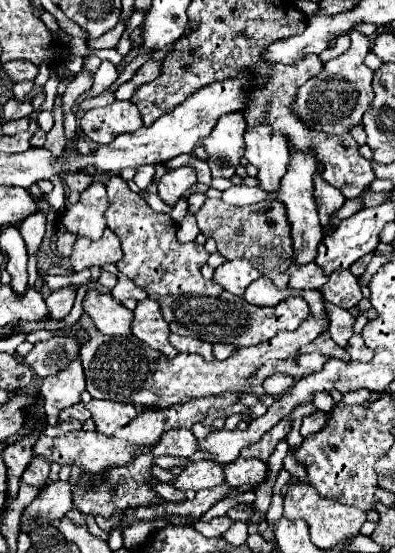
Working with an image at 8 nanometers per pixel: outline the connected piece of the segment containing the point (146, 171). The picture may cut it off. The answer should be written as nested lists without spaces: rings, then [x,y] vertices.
[[[157,163],[157,165],[143,165],[143,167],[139,167],[139,169],[137,169],[137,173],[135,173],[133,181],[137,183],[137,187],[139,187],[139,189],[145,189],[145,187],[151,183],[151,179],[153,179],[153,175],[155,175],[155,169],[157,169],[159,165],[165,169],[165,163]]]

